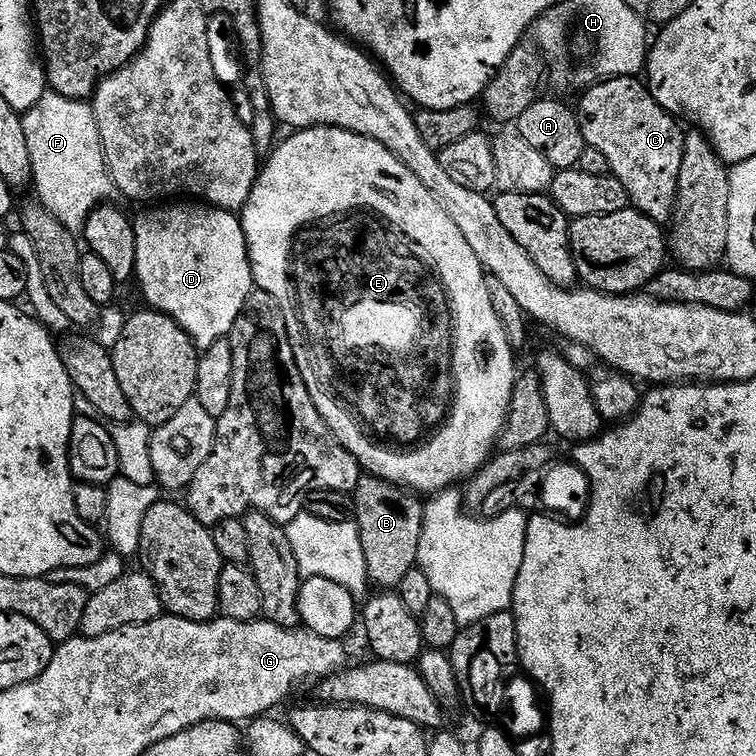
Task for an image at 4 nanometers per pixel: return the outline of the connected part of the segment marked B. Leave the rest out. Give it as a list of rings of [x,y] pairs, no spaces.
[[[376,474],[359,475],[356,483],[354,521],[361,534],[369,583],[379,591],[397,591],[409,570],[417,565],[425,503],[418,494],[387,482]]]

